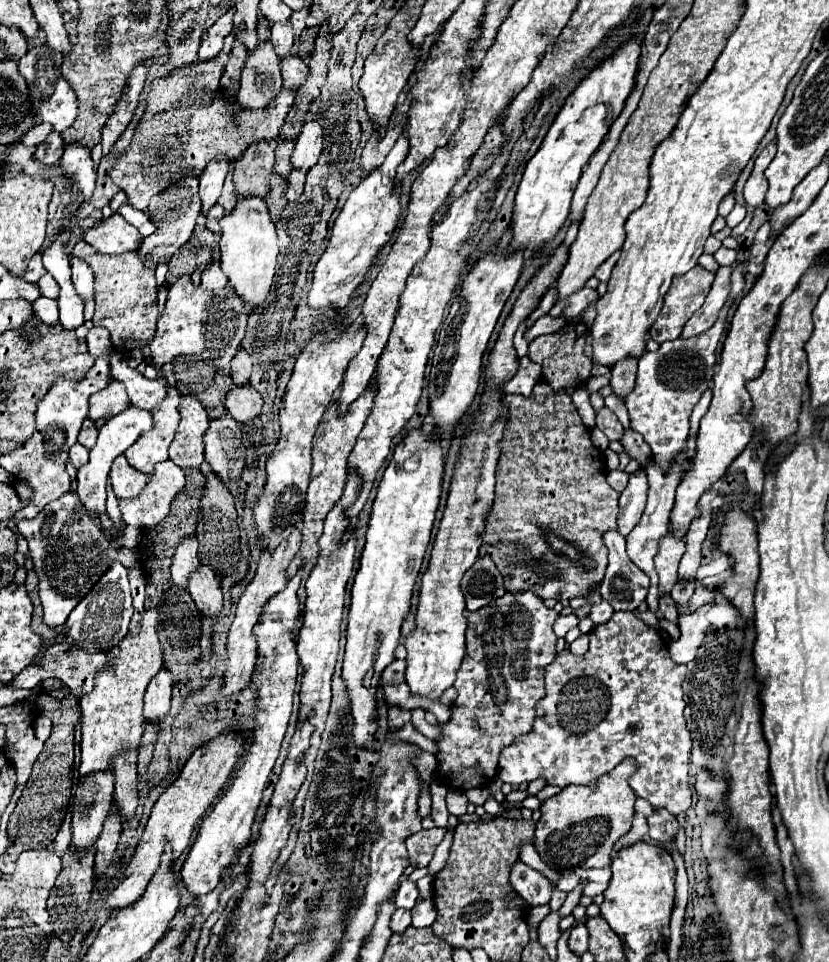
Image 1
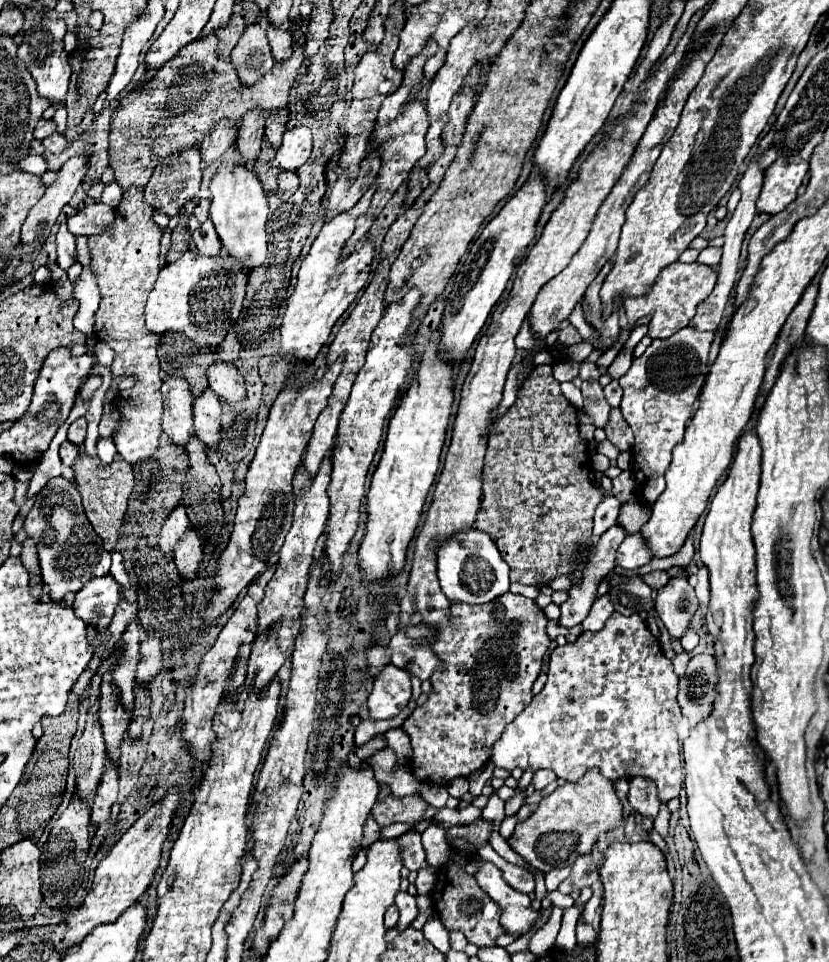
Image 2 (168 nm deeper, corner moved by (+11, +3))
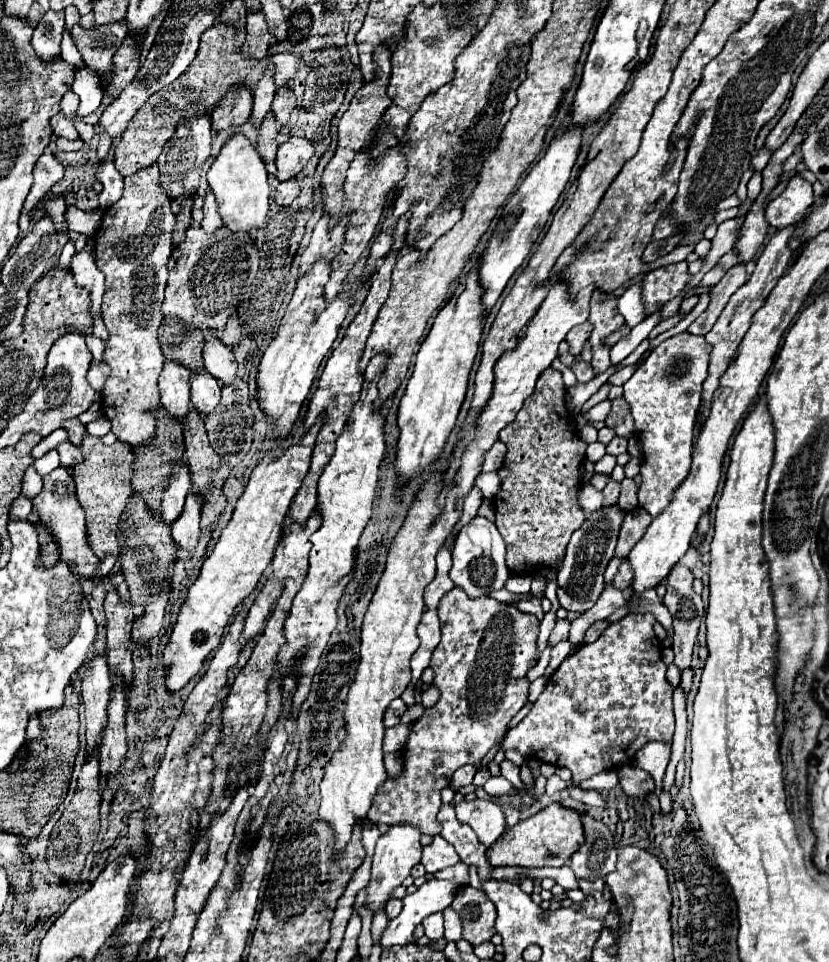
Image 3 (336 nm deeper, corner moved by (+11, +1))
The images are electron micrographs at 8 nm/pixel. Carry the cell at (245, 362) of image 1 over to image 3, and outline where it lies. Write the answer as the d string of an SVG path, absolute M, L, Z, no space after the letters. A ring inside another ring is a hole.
M230 317L228 319L228 323L226 323L226 327L224 327L224 331L220 331L220 333L216 333L216 337L228 347L228 349L232 349L238 341L240 341L240 323L238 323L238 319L234 317Z

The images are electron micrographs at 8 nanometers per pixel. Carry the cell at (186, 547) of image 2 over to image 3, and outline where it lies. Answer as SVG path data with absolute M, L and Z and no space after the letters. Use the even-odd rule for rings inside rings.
M188 493L182 515L172 523L172 539L178 549L194 551L200 537L200 507L202 501L194 493Z

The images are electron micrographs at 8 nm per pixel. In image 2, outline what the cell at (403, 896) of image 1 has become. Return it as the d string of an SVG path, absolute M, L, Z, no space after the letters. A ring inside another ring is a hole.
M400 891L396 895L396 907L400 911L400 919L396 923L396 929L398 931L404 931L412 925L412 921L418 917L418 905L416 905L416 897L406 893L406 891Z

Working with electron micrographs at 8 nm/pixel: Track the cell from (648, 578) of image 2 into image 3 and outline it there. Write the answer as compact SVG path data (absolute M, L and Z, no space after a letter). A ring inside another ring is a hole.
M640 507L626 511L624 521L622 521L622 529L618 535L614 557L626 557L630 553L630 549L640 541L642 533L646 531L646 525L650 521L652 521L652 515L644 513L644 509L640 509Z

